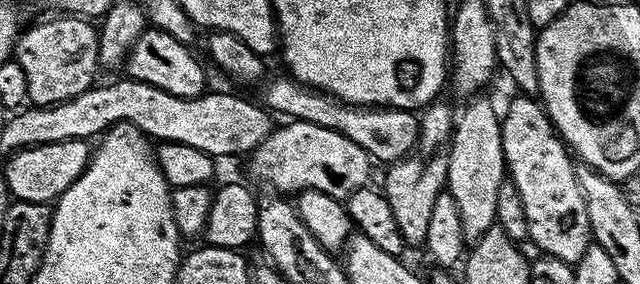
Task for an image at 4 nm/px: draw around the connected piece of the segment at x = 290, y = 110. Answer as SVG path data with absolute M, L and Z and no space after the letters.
M291 77L284 79L269 78L263 84L264 99L262 103L269 112L289 120L310 121L314 125L322 125L322 129L334 129L342 133L342 137L350 137L354 145L362 145L373 160L391 165L397 159L403 159L415 148L420 137L420 125L417 116L410 111L402 111L398 107L357 107L351 103L342 103L324 91L314 91Z

